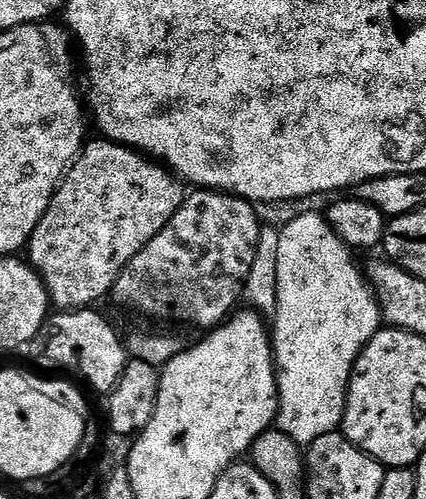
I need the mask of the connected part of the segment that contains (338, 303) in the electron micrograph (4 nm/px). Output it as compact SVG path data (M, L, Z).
M307 212L296 220L291 220L284 226L283 232L278 233L279 238L279 287L277 289L277 309L273 314L273 351L275 353L275 366L279 377L279 411L277 413L278 431L289 434L293 442L300 446L310 446L323 436L332 435L342 425L343 415L347 409L347 392L351 388L351 378L355 375L355 364L359 361L367 343L381 330L381 309L374 288L371 287L364 269L359 269L355 261L356 253L341 239L328 222L326 215Z

